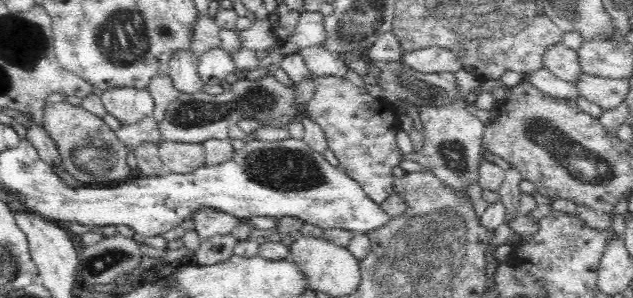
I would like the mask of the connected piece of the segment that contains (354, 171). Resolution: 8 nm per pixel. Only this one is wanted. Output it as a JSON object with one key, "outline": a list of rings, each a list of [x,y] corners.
{"outline":[[[334,75],[314,76],[315,90],[312,99],[303,107],[302,113],[317,123],[324,132],[327,144],[339,160],[339,167],[351,177],[360,188],[364,189],[370,200],[380,204],[394,193],[394,167],[402,159],[402,151],[398,147],[397,133],[401,130],[399,117],[395,113],[394,104],[386,99],[372,98],[364,87],[358,87],[344,77]]]}

